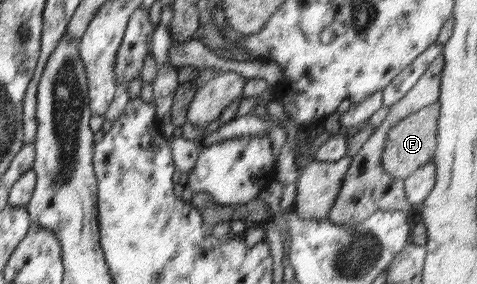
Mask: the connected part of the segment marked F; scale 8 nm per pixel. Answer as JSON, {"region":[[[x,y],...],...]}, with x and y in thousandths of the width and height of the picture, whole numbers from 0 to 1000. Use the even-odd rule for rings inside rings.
{"region":[[[916,356],[853,405],[828,444],[816,454],[813,482],[805,511],[805,535],[799,546],[805,602],[822,623],[849,634],[878,588],[904,567],[914,539],[916,419],[922,391],[922,366]]]}

